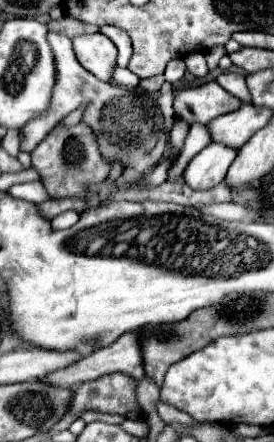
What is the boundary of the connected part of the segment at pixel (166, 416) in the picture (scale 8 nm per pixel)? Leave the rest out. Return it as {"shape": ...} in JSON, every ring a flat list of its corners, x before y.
{"shape":[[156,401,156,409,158,409,158,415,164,419,164,423,170,423,170,421,178,421,178,423,182,423,182,425,196,425,196,423,198,423,198,421,190,419,190,415,178,411,176,407,166,405,164,401]]}

